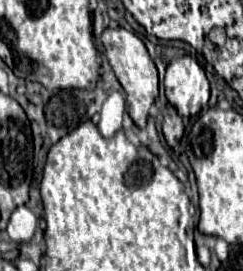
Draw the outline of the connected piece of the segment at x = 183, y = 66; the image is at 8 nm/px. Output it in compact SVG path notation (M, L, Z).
M188 55L168 63L164 89L166 99L178 109L182 117L198 115L210 97L210 83L204 69Z

